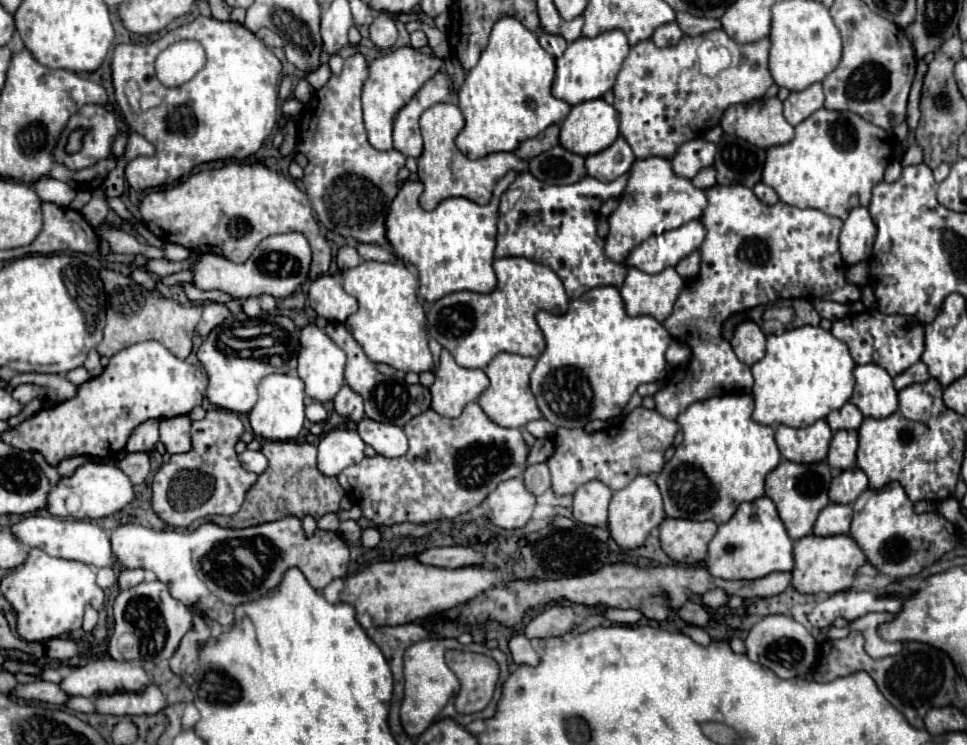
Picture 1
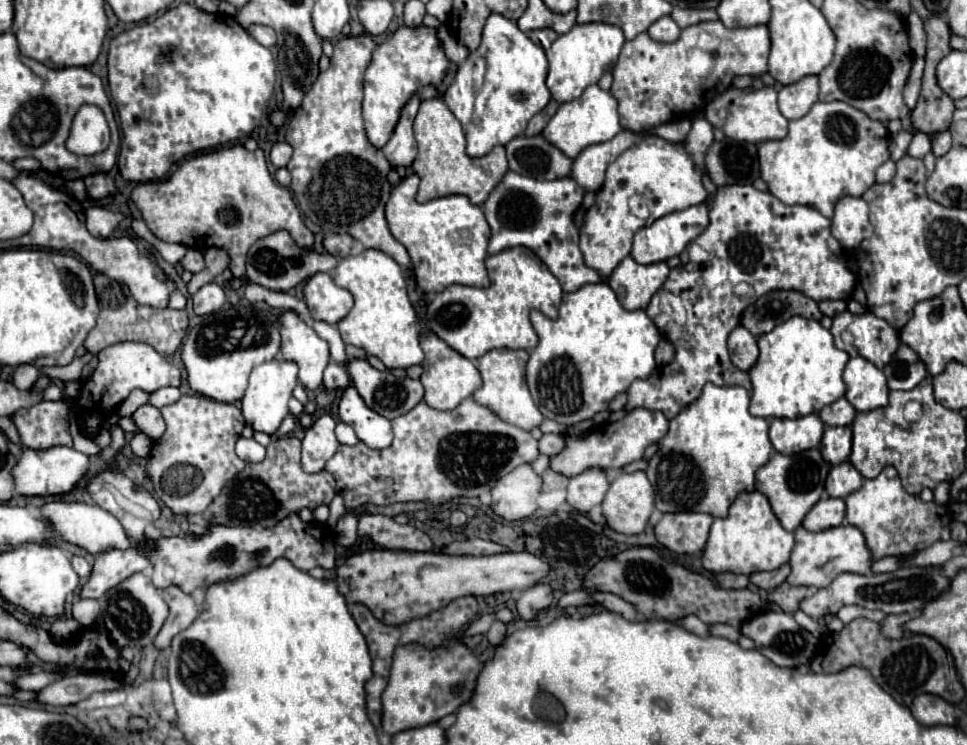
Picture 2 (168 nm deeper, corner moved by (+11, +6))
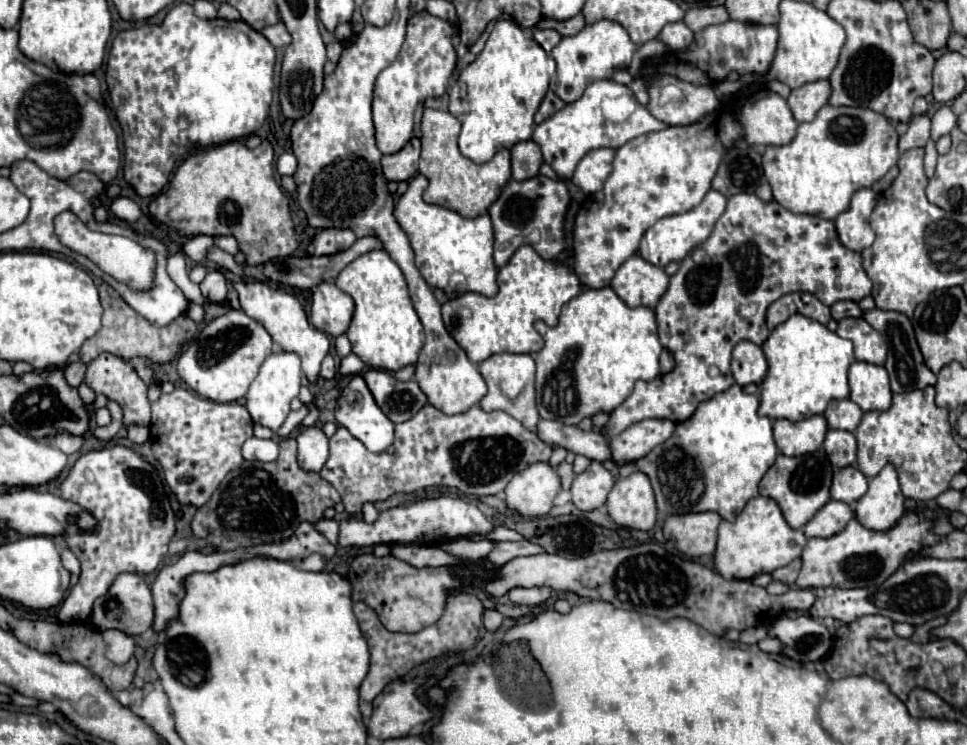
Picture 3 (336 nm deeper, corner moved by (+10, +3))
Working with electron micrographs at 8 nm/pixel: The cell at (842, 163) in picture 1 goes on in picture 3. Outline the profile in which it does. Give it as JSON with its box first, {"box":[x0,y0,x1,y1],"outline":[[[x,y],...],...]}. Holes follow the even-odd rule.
{"box":[762,106,898,220],"outline":[[[822,106],[812,122],[798,126],[792,142],[768,146],[762,154],[764,176],[774,200],[790,212],[834,220],[848,208],[854,192],[872,188],[898,162],[898,134],[882,114],[868,108]]]}

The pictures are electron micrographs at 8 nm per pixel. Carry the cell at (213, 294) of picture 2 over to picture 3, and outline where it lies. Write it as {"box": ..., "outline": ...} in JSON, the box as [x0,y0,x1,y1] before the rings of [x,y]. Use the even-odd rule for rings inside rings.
{"box":[200,270,226,302],"outline":[[[210,270],[206,274],[206,278],[202,280],[200,284],[200,290],[202,290],[202,296],[208,300],[208,302],[224,302],[226,300],[226,278],[220,274],[220,270]]]}

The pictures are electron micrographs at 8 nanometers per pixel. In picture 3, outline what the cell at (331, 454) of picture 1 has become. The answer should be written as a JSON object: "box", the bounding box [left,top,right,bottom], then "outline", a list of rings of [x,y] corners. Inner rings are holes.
{"box":[298,426,328,472],"outline":[[[320,426],[304,428],[298,436],[298,464],[306,472],[320,472],[328,460],[328,436]]]}

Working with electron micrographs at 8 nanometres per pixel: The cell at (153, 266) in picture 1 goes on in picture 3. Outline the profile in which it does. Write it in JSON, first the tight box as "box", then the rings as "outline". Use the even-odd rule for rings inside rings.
{"box":[220,270,330,384],"outline":[[[220,270],[232,284],[234,288],[238,290],[240,294],[240,304],[242,304],[242,310],[250,316],[250,318],[256,318],[266,330],[268,334],[272,336],[272,340],[284,350],[284,352],[294,352],[300,356],[302,360],[302,372],[306,374],[308,382],[310,384],[316,384],[318,378],[320,378],[320,364],[322,360],[326,358],[328,350],[330,350],[330,340],[326,338],[324,332],[316,330],[312,324],[308,324],[308,318],[306,318],[306,312],[304,308],[300,306],[300,300],[296,294],[290,294],[286,292],[284,288],[272,288],[264,282],[242,282],[236,274],[232,274],[230,270]]]}

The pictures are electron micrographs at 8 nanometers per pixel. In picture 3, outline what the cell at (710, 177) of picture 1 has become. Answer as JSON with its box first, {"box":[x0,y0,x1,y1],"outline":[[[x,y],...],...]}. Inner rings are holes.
{"box":[638,190,726,268],"outline":[[[710,190],[696,208],[692,208],[692,210],[688,210],[688,212],[684,212],[684,214],[666,216],[666,218],[658,220],[658,222],[642,236],[638,254],[640,254],[646,262],[650,262],[650,264],[654,264],[654,266],[660,266],[660,268],[664,268],[664,266],[670,264],[670,262],[680,262],[690,250],[694,250],[696,246],[700,246],[700,244],[708,238],[708,234],[712,232],[716,220],[722,216],[724,208],[726,208],[726,196],[720,194],[720,192],[716,192],[716,190]]]}

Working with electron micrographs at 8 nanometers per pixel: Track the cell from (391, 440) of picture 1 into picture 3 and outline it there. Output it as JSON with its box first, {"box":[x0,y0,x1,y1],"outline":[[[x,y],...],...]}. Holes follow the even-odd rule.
{"box":[336,374,394,452],"outline":[[[354,374],[346,388],[342,390],[336,406],[336,422],[344,426],[354,438],[358,438],[370,452],[384,452],[392,440],[394,440],[394,424],[384,416],[384,412],[376,406],[364,378],[360,374]]]}

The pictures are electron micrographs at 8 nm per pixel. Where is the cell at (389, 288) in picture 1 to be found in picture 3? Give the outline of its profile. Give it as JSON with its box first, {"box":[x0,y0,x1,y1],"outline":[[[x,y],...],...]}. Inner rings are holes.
{"box":[336,250,424,372],"outline":[[[372,250],[350,262],[338,274],[336,286],[350,294],[356,304],[346,336],[352,344],[352,352],[360,356],[366,366],[396,372],[408,364],[416,364],[424,346],[424,330],[408,296],[404,274],[384,250]]]}

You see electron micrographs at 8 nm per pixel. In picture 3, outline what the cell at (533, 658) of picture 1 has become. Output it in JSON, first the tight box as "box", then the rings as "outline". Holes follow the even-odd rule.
{"box":[484,610,502,632],"outline":[[[484,610],[484,626],[488,632],[496,632],[502,626],[502,614],[498,610]]]}

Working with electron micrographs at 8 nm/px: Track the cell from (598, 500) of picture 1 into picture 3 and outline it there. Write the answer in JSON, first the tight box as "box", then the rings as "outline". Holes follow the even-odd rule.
{"box":[570,462,614,512],"outline":[[[592,462],[586,472],[574,478],[570,488],[572,502],[582,512],[596,510],[606,502],[606,496],[612,486],[614,486],[612,474],[600,462]]]}

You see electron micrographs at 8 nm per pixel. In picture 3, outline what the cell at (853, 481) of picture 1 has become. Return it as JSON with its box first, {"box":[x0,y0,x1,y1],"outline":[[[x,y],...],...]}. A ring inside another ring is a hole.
{"box":[830,466,868,504],"outline":[[[846,466],[834,474],[830,494],[834,500],[854,504],[860,496],[864,496],[866,490],[868,490],[868,478],[856,466]]]}

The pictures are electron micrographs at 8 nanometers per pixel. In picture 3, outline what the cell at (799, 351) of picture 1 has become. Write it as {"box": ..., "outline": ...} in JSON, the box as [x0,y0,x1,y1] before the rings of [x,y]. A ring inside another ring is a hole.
{"box":[760,314,856,422],"outline":[[[794,314],[788,322],[772,330],[762,344],[762,352],[768,360],[768,372],[760,384],[760,416],[800,422],[814,414],[822,414],[830,400],[842,400],[848,396],[846,376],[850,364],[856,360],[852,342],[830,332],[824,324]]]}

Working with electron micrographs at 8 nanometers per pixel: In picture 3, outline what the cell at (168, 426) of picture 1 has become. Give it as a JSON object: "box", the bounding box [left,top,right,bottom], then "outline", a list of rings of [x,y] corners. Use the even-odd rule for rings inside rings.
{"box":[84,354,150,428],"outline":[[[100,354],[96,360],[92,360],[88,364],[88,370],[86,370],[86,376],[84,376],[84,382],[88,388],[92,388],[96,394],[104,394],[106,398],[112,398],[116,400],[122,410],[124,410],[124,420],[122,424],[128,428],[128,426],[150,426],[150,400],[146,398],[146,384],[138,378],[136,370],[124,360],[124,358],[118,358],[114,354]]]}

